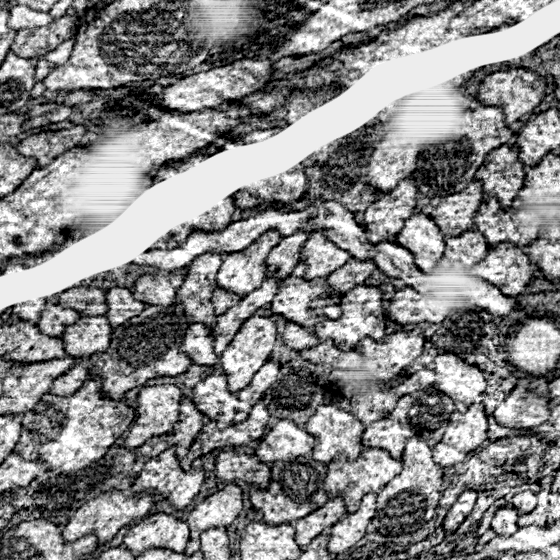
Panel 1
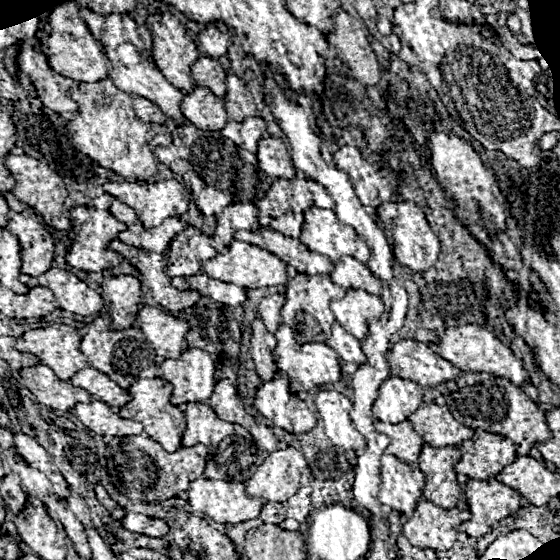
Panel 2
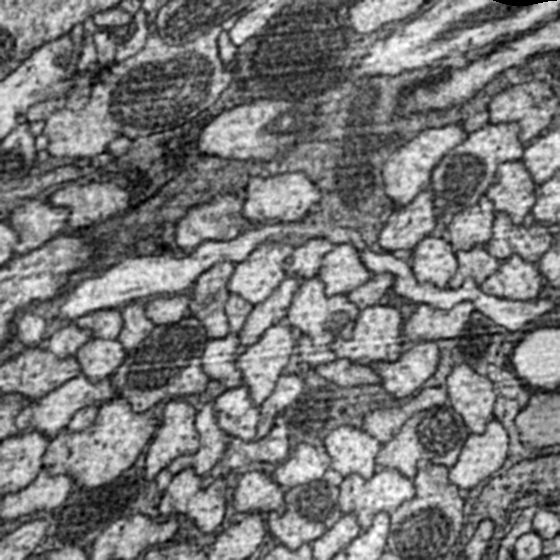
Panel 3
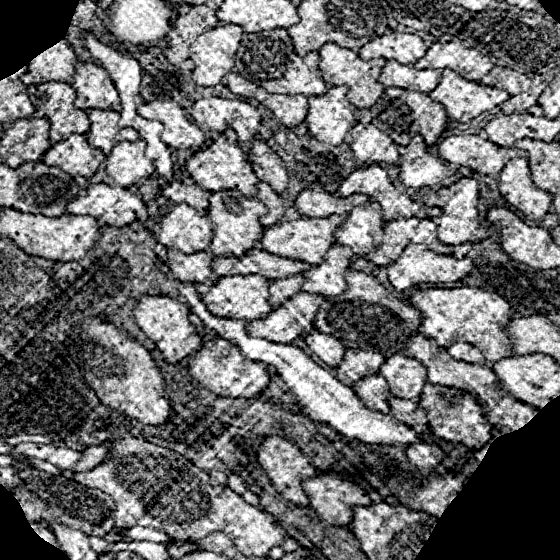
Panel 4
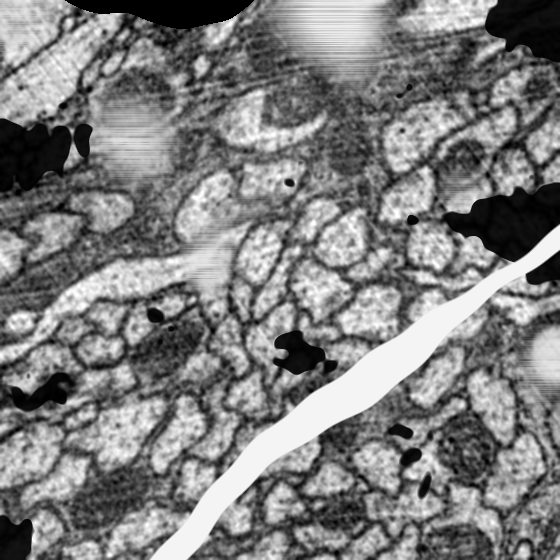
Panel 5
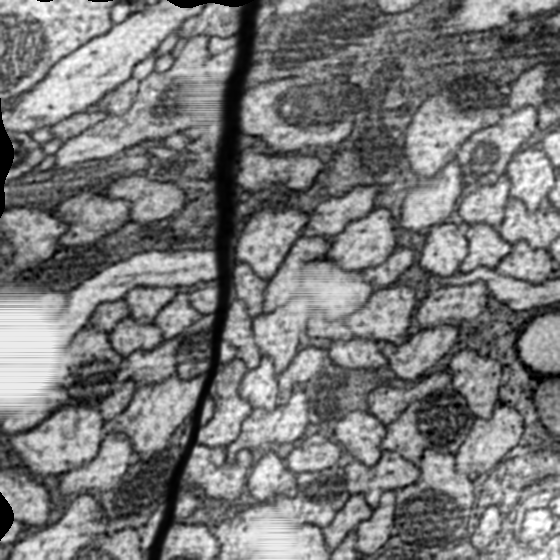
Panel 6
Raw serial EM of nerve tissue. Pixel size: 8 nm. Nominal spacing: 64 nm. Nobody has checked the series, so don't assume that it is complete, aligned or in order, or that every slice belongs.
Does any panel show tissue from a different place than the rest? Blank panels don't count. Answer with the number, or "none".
none

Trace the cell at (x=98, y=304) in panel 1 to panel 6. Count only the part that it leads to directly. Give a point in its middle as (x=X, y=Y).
(x=145, y=304)

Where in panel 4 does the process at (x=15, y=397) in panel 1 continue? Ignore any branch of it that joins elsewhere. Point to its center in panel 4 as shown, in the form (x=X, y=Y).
(x=504, y=411)

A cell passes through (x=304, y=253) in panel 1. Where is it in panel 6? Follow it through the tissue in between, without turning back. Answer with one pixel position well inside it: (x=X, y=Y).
(x=367, y=242)

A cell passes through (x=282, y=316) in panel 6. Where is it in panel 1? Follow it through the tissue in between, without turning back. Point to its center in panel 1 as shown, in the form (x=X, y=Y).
(x=251, y=349)

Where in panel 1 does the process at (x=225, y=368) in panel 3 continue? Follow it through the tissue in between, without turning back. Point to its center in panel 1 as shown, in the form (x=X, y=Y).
(x=197, y=345)

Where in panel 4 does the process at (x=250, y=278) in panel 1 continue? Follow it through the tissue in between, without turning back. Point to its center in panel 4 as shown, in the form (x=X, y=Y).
(x=244, y=296)

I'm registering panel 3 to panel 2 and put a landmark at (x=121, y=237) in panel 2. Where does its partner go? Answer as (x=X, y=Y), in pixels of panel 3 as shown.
(x=197, y=479)

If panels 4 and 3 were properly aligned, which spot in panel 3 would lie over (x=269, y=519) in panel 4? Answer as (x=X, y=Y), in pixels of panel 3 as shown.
(x=66, y=159)

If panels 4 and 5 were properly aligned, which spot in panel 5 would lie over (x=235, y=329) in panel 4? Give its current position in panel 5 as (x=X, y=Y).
(x=234, y=241)

